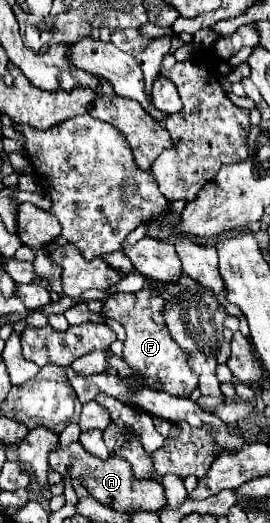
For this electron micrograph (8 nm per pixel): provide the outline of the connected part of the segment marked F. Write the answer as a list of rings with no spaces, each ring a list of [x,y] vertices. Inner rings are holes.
[[[144,287],[136,293],[114,293],[106,303],[102,313],[110,319],[116,319],[126,329],[124,339],[124,359],[130,367],[136,367],[144,373],[140,377],[146,385],[152,389],[164,389],[170,395],[186,397],[192,389],[196,389],[198,377],[190,371],[186,365],[186,353],[172,341],[162,317],[162,299],[156,297],[156,293],[150,287]]]

